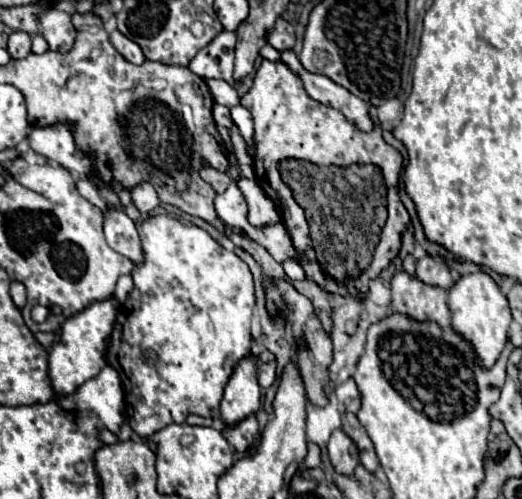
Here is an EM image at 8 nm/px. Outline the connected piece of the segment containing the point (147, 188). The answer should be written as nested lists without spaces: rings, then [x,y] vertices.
[[[142,182],[136,188],[130,190],[132,192],[132,202],[134,206],[142,212],[142,214],[150,214],[154,208],[160,206],[160,200],[156,196],[156,190],[150,182]]]

